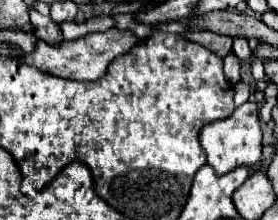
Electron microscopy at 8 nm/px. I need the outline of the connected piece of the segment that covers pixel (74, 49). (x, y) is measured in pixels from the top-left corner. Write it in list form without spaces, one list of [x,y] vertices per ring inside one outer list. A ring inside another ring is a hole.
[[[110,28],[106,32],[92,32],[78,40],[72,40],[72,42],[64,40],[58,46],[50,46],[50,44],[38,40],[36,50],[32,54],[24,56],[22,62],[36,66],[38,70],[42,70],[46,74],[68,78],[68,80],[98,80],[106,74],[106,68],[114,58],[130,52],[138,42],[140,40],[136,38],[136,34],[132,30],[118,30],[118,28]]]

